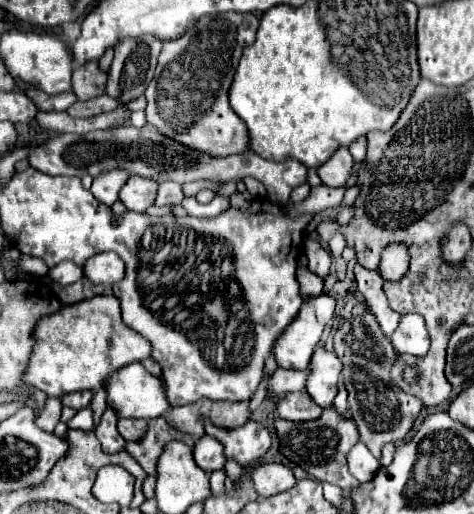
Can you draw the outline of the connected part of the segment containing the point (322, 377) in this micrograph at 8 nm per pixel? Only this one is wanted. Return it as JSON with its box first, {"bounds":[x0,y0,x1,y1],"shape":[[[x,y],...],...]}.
{"bounds":[306,346,342,406],"shape":[[[318,346],[310,360],[310,374],[306,380],[306,392],[312,396],[312,400],[318,406],[330,406],[336,392],[338,392],[338,380],[342,372],[342,362],[334,352],[328,352],[326,348]]]}

